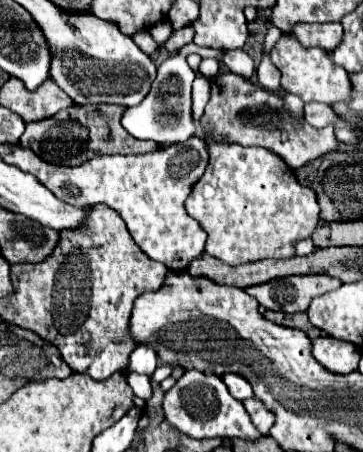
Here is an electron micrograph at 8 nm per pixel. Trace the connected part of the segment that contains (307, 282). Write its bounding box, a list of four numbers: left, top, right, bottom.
[246,275,340,313]

